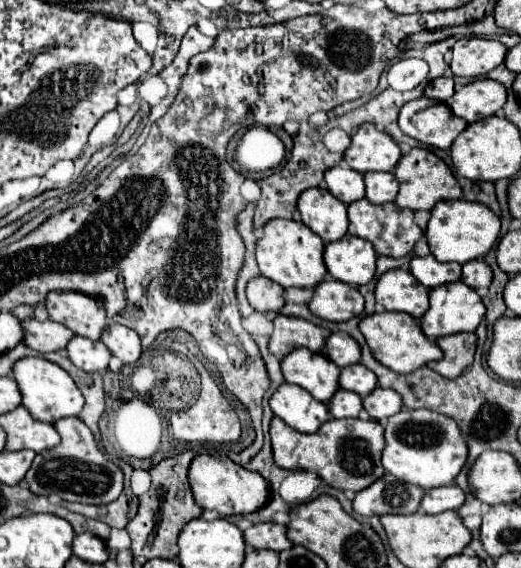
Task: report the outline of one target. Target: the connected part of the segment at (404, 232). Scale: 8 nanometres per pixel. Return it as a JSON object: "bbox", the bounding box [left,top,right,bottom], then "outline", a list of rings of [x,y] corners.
{"bbox":[347,198,423,258],"outline":[[[363,198],[363,200],[357,200],[357,202],[349,204],[347,212],[349,212],[349,234],[369,240],[375,246],[375,250],[379,254],[385,254],[385,256],[401,258],[401,256],[409,254],[413,250],[415,242],[423,236],[421,228],[413,220],[413,212],[411,210],[401,210],[393,202],[375,206],[375,204],[371,204]]]}

